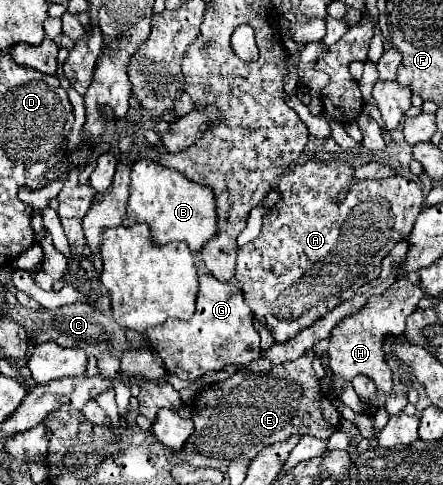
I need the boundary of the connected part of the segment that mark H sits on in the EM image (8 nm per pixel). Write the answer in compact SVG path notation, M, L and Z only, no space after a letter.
M400 278L384 294L370 296L364 304L368 308L344 318L340 324L334 326L328 354L330 354L330 366L334 370L334 386L338 392L356 374L366 374L368 378L372 378L378 390L382 390L384 394L392 392L392 370L386 364L386 354L382 350L382 344L384 338L402 334L400 330L406 328L406 318L418 308L418 302L422 298L424 298L422 286L412 284L408 278Z

